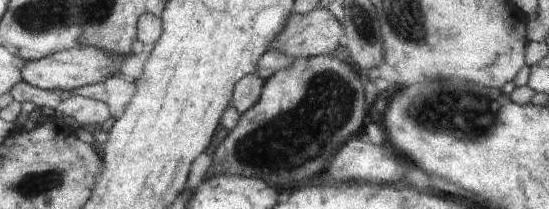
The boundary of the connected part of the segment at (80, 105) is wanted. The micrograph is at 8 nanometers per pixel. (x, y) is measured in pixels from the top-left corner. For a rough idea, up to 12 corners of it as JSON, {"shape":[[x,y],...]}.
{"shape":[[70,94],[56,112],[81,126],[102,125],[113,117],[108,102]]}

